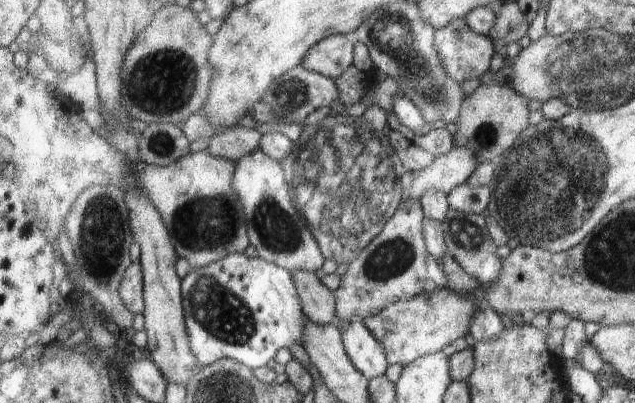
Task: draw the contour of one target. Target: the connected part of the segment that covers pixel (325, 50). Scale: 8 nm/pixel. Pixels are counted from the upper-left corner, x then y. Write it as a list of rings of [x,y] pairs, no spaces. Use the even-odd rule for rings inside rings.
[[[334,34],[313,45],[304,57],[301,66],[315,71],[333,81],[339,78],[351,65],[353,45],[349,43],[350,36]]]

